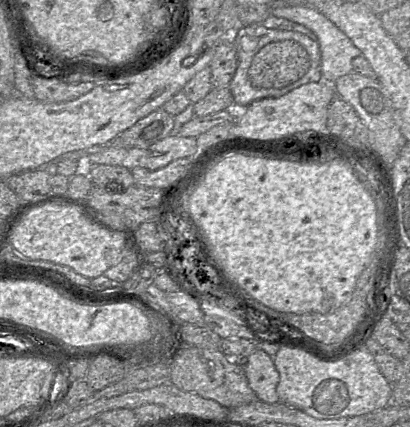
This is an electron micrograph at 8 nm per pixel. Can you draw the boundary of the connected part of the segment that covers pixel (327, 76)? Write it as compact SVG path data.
M309 5L283 6L271 9L271 16L283 18L301 24L311 30L317 37L321 52L322 80L334 84L335 81L352 72L352 60L361 54L361 51L353 44L351 39L342 32L333 22Z

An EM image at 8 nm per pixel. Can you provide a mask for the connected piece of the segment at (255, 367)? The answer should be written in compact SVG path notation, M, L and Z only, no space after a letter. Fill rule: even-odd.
M256 349L243 366L250 388L259 401L274 404L279 397L276 387L279 382L279 373L275 368L273 357L261 349Z

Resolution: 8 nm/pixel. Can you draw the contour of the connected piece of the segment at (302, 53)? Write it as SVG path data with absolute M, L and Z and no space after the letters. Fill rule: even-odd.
M283 40L265 45L253 58L249 80L257 89L283 89L310 68L307 51L298 42Z

